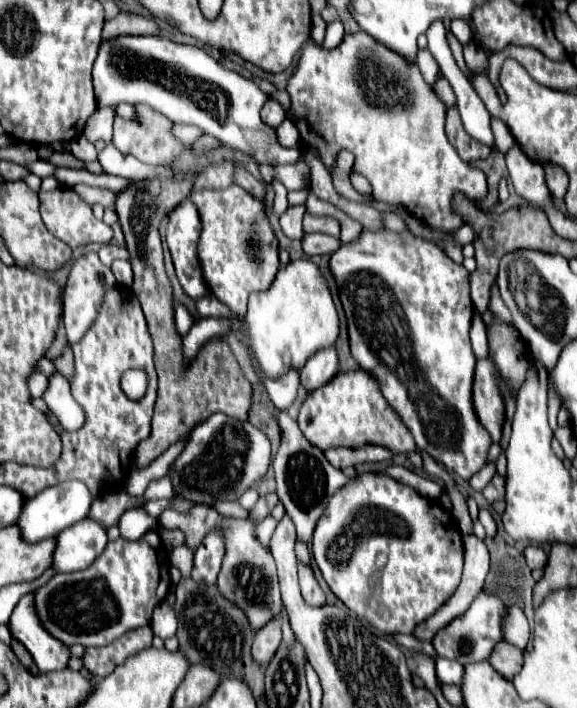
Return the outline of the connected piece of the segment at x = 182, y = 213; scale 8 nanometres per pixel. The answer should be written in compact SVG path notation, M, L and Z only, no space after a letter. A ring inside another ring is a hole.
M187 198L169 214L167 244L173 254L173 264L181 280L181 286L193 300L199 300L209 294L197 258L199 236L201 236L201 216L197 206Z

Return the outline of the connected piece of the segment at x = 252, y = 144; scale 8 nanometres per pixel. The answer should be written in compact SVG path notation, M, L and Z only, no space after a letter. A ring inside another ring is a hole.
M117 36L113 40L105 40L99 46L99 56L93 66L93 86L99 106L115 106L119 102L129 104L143 102L155 108L157 112L165 114L175 124L195 124L203 128L205 134L217 136L227 146L241 150L243 154L255 158L257 162L295 164L299 160L299 150L281 146L275 128L261 120L259 112L265 104L263 102L265 92L261 92L253 80L237 74L235 70L223 68L205 48L179 44L161 36Z

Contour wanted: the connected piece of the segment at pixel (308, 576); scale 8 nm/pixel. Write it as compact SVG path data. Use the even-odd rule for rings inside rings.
M297 562L297 568L299 568L299 584L301 584L301 594L303 598L307 600L307 604L311 606L323 606L325 604L325 594L313 574L313 568L305 562Z

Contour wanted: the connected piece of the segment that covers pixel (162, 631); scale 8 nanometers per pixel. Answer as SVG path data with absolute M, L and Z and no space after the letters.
M165 602L159 604L159 608L155 608L155 612L153 612L151 628L153 628L153 634L159 636L159 638L163 638L163 640L175 636L175 630L177 630L177 618L175 618L173 608L169 608Z

